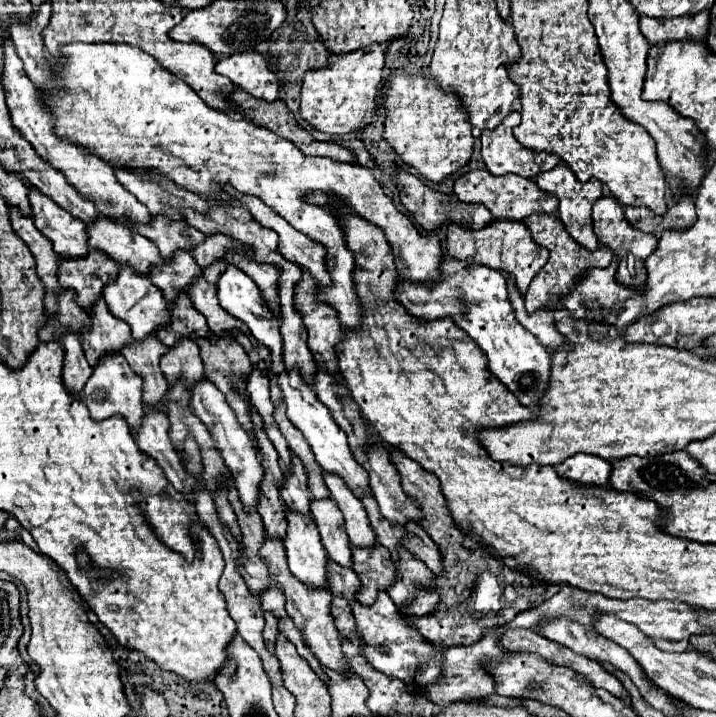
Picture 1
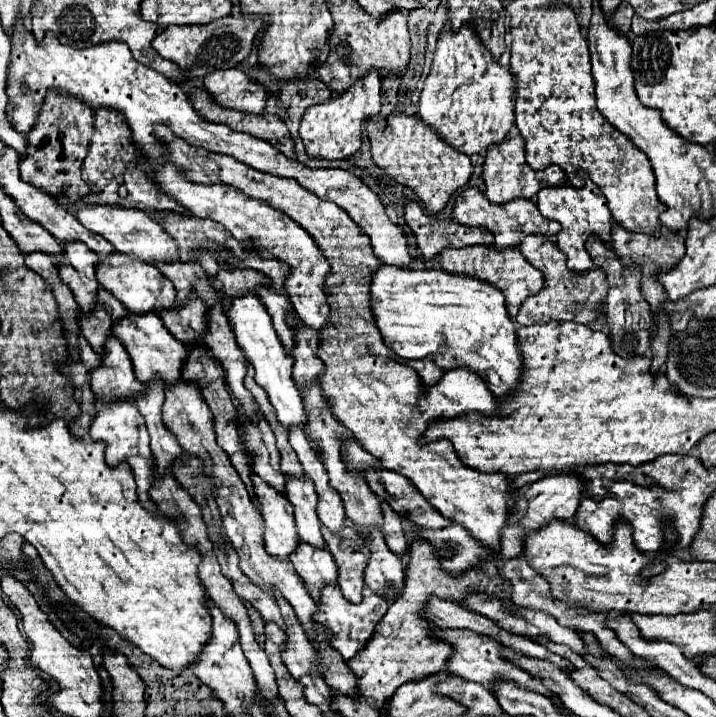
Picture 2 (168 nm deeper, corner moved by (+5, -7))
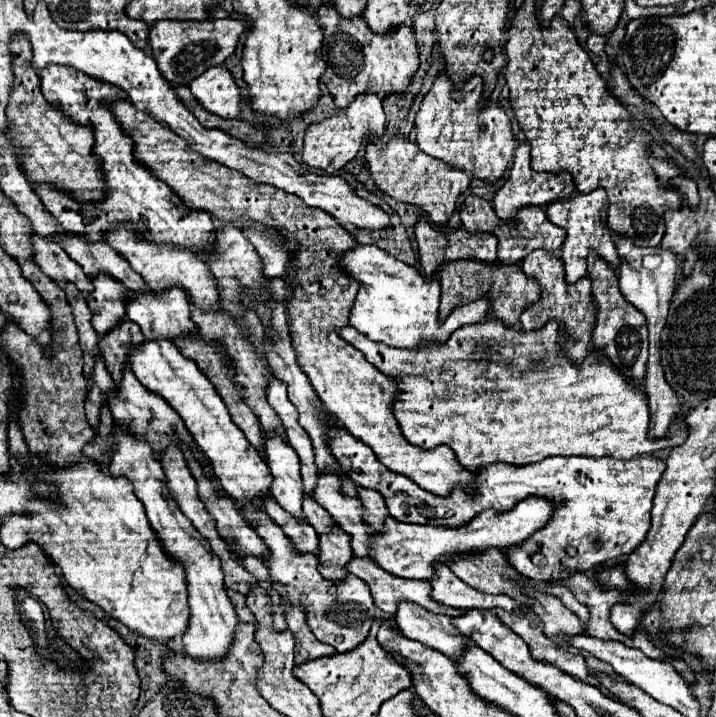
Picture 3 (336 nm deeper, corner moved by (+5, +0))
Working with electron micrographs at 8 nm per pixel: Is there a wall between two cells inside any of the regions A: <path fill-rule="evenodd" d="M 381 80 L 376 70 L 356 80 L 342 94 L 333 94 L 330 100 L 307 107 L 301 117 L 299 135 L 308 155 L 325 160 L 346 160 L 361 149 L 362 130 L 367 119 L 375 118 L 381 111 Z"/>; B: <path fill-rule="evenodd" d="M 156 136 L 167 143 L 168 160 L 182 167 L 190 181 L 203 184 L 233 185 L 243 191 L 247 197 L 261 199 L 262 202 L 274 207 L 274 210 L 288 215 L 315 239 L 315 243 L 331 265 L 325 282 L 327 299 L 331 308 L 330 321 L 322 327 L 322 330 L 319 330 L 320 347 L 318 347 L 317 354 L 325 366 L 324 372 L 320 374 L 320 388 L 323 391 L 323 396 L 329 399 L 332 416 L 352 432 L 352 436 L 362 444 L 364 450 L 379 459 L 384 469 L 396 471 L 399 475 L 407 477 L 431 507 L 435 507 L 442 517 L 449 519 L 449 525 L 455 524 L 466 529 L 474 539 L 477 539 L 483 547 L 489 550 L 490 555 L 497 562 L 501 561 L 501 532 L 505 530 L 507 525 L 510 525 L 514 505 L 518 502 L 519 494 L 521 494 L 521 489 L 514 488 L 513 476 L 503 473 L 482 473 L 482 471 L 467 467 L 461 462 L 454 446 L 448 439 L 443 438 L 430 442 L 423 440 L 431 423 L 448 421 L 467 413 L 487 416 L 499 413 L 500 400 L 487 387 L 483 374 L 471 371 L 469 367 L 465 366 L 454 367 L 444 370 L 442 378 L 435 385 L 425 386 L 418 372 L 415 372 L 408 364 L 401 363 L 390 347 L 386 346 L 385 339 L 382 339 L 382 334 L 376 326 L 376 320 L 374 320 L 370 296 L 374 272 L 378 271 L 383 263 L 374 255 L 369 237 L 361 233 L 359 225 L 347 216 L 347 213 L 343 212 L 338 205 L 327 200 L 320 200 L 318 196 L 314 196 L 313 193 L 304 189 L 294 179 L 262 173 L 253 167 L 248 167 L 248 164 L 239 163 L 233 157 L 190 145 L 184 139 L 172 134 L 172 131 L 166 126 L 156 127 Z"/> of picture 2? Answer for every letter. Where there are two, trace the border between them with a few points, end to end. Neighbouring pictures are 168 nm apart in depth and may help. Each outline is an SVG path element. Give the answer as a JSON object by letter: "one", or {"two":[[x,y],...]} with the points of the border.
{"A":"one","B":"one"}

